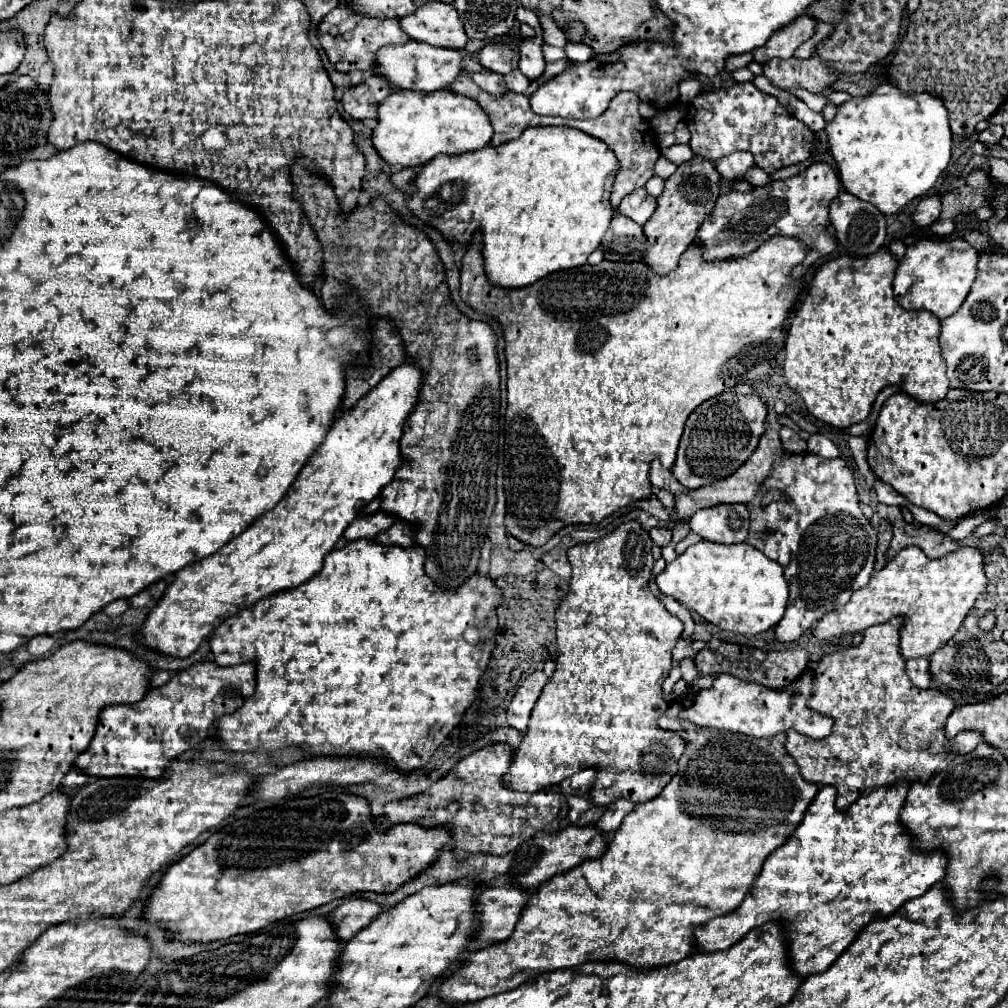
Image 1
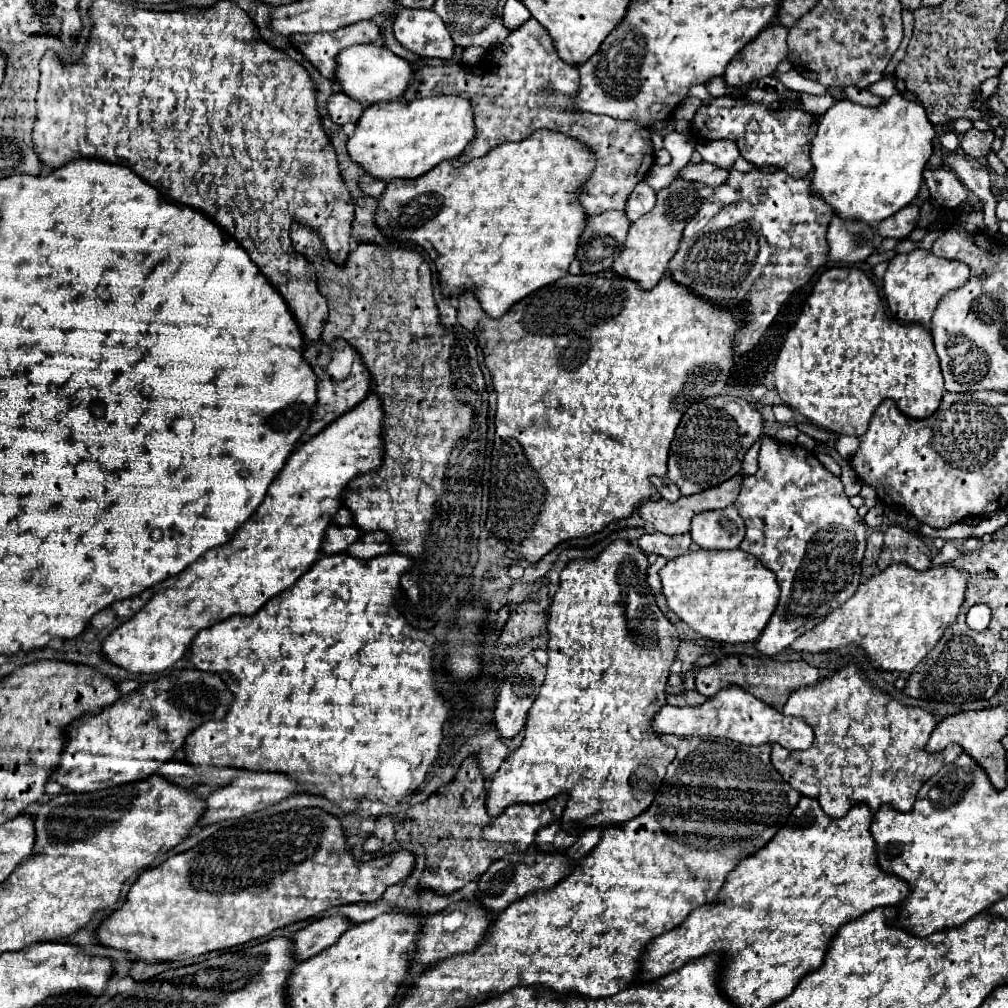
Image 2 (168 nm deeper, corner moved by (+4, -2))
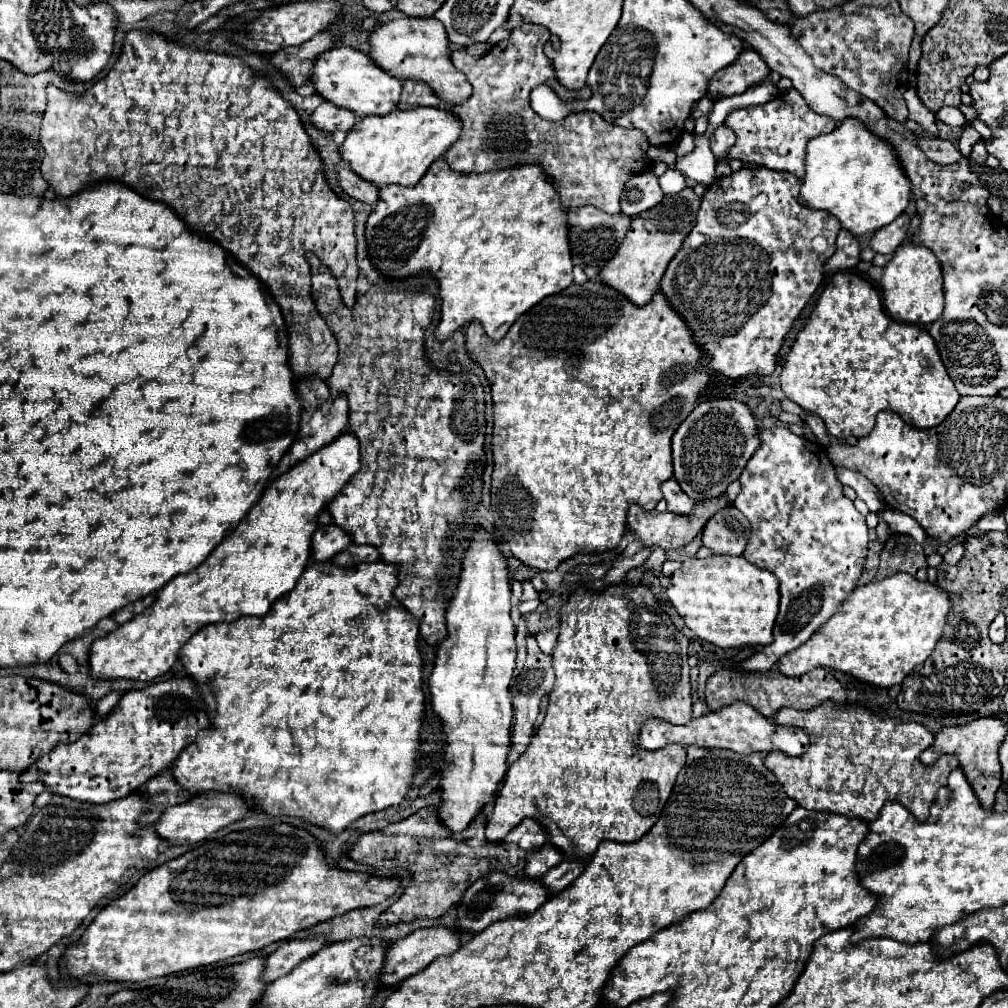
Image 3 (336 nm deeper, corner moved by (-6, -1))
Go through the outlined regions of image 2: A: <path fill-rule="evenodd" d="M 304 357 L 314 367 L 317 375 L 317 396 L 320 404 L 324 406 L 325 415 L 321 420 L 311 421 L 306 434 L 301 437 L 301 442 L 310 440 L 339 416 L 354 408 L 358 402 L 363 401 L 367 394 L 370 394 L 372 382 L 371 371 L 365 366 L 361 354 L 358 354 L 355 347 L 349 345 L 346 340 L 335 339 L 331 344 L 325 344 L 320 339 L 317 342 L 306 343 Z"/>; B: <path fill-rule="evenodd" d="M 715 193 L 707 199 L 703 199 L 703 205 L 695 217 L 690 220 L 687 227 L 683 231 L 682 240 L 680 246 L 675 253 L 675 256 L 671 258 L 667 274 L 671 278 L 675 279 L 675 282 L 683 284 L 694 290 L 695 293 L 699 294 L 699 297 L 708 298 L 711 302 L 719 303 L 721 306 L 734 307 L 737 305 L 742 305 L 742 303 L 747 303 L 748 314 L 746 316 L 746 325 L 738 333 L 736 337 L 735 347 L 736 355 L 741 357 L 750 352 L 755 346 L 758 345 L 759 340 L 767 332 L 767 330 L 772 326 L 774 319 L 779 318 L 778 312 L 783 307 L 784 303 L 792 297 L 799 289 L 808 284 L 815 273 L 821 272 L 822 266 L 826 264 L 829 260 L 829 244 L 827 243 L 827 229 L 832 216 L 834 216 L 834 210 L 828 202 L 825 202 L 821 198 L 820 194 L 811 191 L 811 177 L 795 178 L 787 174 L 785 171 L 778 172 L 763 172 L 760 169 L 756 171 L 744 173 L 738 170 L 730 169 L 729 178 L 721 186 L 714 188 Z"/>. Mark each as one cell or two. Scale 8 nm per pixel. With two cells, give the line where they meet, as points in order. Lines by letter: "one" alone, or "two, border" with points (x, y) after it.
A: one
B: one

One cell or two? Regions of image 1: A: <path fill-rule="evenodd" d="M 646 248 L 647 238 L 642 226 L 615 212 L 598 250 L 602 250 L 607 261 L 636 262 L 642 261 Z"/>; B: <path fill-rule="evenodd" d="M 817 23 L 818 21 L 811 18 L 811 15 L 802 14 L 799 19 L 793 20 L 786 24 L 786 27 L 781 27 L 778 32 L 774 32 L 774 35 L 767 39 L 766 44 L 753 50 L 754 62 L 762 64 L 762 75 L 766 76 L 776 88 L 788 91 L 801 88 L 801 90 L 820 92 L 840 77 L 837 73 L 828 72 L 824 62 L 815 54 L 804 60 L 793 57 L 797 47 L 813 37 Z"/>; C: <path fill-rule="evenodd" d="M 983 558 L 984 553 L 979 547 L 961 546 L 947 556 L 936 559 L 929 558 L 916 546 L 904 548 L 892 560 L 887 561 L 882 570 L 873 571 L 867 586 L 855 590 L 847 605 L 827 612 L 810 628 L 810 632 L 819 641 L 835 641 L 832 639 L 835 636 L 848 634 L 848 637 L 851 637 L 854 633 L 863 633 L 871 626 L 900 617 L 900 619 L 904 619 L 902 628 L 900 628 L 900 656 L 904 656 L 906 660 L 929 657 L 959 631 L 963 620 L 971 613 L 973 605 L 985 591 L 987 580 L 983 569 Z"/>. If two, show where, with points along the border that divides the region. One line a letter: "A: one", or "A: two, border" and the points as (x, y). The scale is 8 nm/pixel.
A: one
B: two, border (792, 57), (773, 57), (762, 64)
C: one

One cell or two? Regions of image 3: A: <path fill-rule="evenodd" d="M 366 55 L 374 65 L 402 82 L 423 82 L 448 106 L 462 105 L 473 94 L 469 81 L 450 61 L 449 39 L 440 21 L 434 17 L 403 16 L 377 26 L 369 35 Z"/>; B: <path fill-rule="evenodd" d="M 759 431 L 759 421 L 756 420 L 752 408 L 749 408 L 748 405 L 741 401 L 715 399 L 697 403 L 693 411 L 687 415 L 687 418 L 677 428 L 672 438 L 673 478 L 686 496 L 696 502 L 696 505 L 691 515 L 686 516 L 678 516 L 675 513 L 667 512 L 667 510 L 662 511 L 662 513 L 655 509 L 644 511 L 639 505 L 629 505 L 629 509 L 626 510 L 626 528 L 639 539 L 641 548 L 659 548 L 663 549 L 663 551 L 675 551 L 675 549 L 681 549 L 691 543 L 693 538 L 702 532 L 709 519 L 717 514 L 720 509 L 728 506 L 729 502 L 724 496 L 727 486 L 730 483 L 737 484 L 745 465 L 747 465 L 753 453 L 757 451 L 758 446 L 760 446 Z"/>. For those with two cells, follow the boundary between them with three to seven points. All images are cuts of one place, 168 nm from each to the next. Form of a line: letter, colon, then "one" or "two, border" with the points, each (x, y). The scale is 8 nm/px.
A: one
B: two, border (723, 496), (709, 499), (696, 502)

